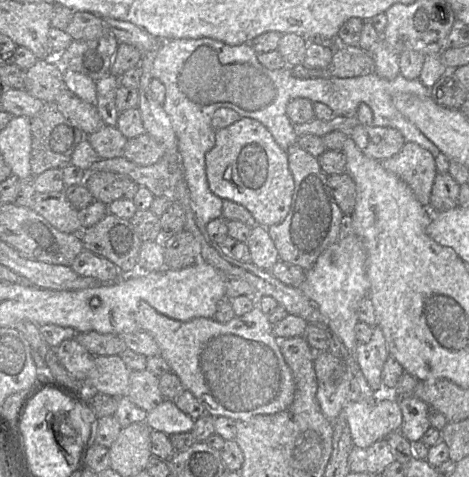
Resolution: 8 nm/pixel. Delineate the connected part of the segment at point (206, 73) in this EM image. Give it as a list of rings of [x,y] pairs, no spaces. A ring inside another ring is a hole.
[[[174,39],[161,41],[154,59],[152,77],[165,86],[162,107],[168,115],[178,140],[182,157],[184,179],[190,193],[192,207],[204,224],[222,217],[223,199],[209,189],[205,172],[205,155],[215,145],[215,130],[211,126],[213,113],[219,108],[235,111],[241,118],[250,118],[263,124],[283,149],[297,143],[294,124],[286,114],[287,104],[295,98],[321,102],[332,109],[335,116],[357,116],[361,103],[367,104],[373,113],[373,125],[398,129],[405,142],[415,142],[436,157],[441,151],[412,122],[406,119],[392,102],[395,94],[409,93],[419,97],[431,96],[430,88],[420,80],[409,80],[399,74],[389,80],[376,73],[351,78],[316,77],[296,78],[291,73],[294,66],[268,70],[261,65],[258,54],[250,43],[230,46],[211,39]]]

